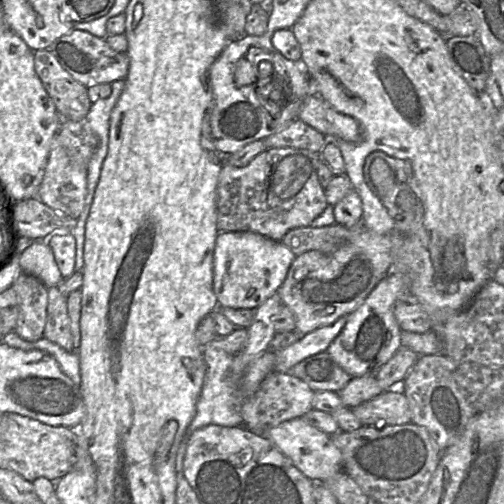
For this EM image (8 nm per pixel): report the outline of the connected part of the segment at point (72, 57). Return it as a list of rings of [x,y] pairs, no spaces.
[[[73,29],[55,40],[48,48],[61,66],[79,83],[90,87],[99,83],[112,83],[125,79],[129,70],[129,57],[124,52],[113,50],[105,39],[87,31]]]

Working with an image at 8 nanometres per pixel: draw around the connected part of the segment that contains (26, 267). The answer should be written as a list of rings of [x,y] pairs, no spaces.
[[[48,238],[35,240],[21,253],[19,263],[22,272],[37,277],[47,287],[58,286],[63,280]]]

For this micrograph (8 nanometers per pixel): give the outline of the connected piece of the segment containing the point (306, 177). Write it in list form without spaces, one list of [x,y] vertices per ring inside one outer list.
[[[290,147],[268,148],[241,167],[224,161],[216,189],[219,232],[252,231],[271,240],[281,241],[289,230],[309,226],[328,206],[324,188],[317,176],[320,161],[320,153]]]

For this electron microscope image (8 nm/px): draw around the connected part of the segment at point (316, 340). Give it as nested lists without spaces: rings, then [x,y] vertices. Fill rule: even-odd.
[[[347,316],[334,323],[319,327],[300,338],[290,346],[276,351],[275,364],[272,371],[288,373],[289,370],[302,360],[325,352],[333,340],[339,335],[346,324]]]

